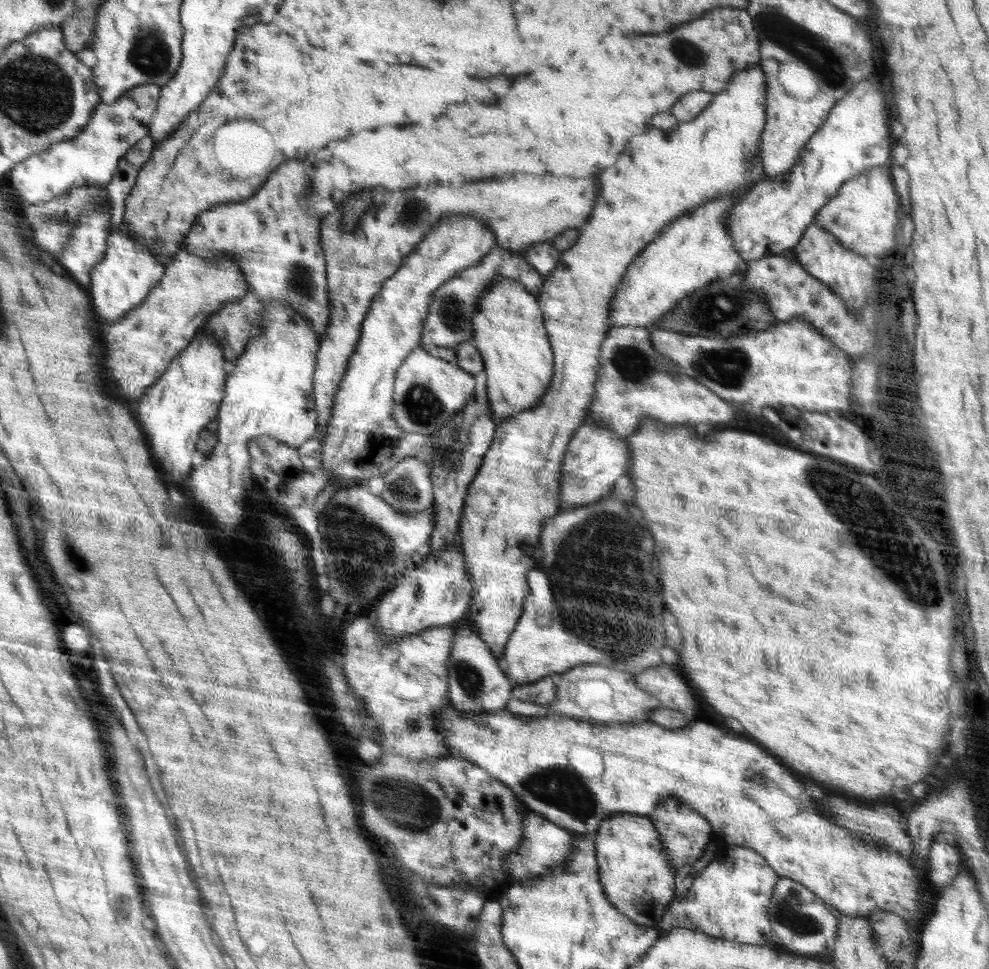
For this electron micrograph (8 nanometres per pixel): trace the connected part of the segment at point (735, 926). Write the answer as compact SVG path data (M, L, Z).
M730 846L724 852L717 851L708 866L694 876L686 894L669 904L656 924L658 934L664 935L673 928L687 928L717 939L764 947L775 940L768 909L779 878L756 851L738 846Z

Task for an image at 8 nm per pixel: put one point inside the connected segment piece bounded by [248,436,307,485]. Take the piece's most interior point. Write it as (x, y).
(269, 452)

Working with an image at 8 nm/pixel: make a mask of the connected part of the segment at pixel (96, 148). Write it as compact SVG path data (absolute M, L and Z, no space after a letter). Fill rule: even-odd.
M150 83L131 88L112 104L101 101L78 136L59 142L22 163L15 163L5 177L10 180L16 194L30 204L47 203L57 196L66 195L73 188L88 185L106 187L114 178L120 159L139 140L148 136L160 93L161 87Z

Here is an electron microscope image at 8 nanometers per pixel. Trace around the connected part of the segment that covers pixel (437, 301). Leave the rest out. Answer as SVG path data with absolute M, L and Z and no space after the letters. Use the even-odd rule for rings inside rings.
M508 248L490 250L478 264L460 271L444 284L441 284L432 294L431 303L427 308L426 318L423 320L423 331L419 340L420 349L428 351L433 347L456 348L462 343L473 343L472 315L477 311L479 300L489 284L497 278L513 278L524 285L532 295L538 296L544 279L532 268L527 260L519 255L519 251Z

